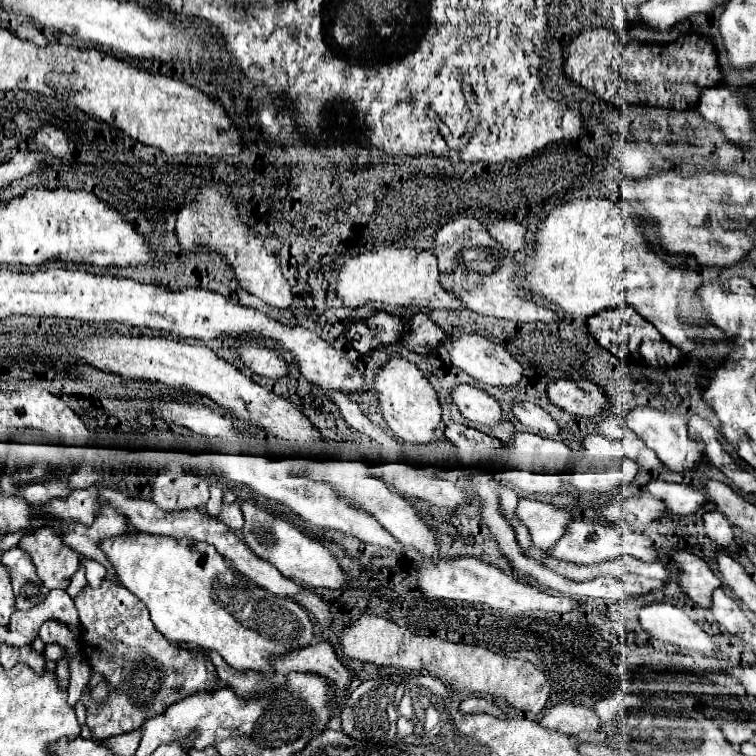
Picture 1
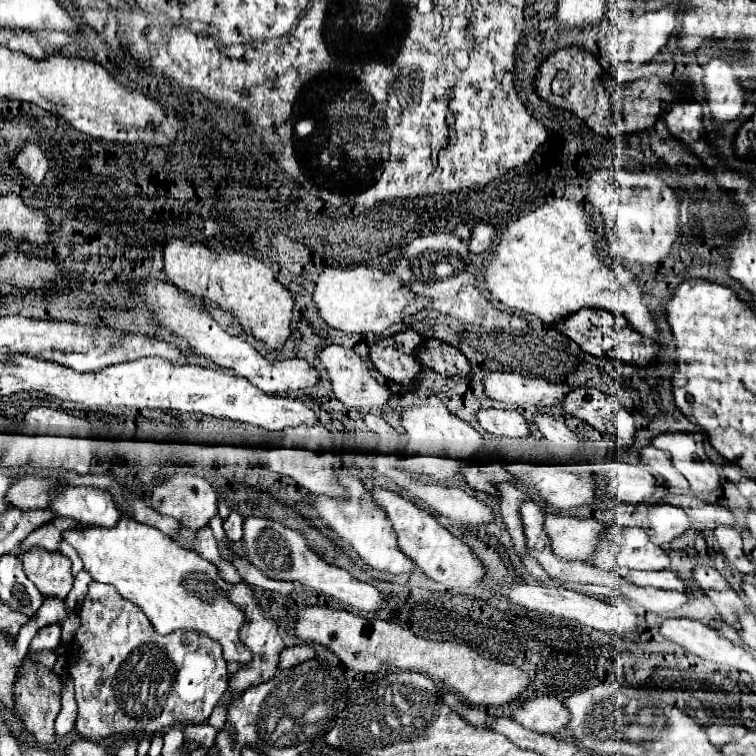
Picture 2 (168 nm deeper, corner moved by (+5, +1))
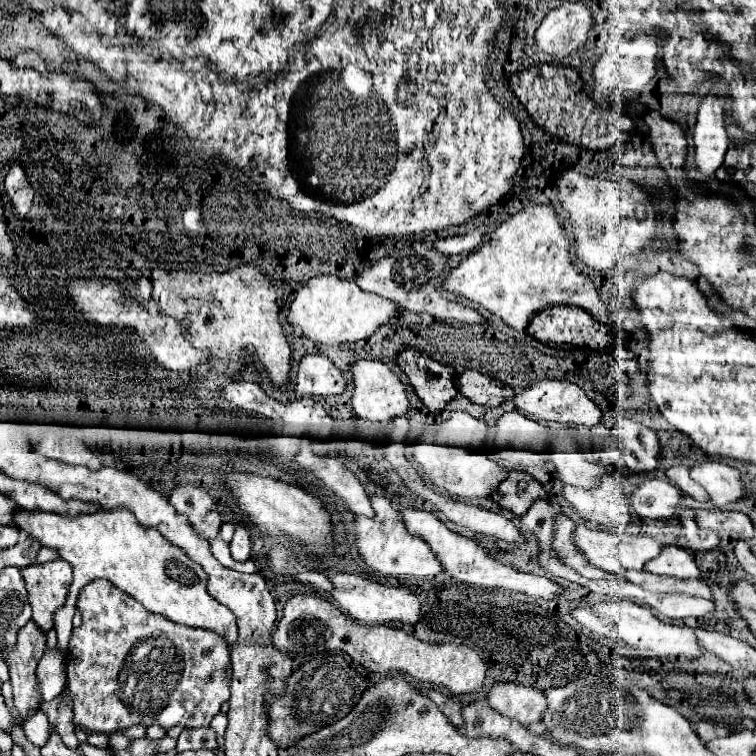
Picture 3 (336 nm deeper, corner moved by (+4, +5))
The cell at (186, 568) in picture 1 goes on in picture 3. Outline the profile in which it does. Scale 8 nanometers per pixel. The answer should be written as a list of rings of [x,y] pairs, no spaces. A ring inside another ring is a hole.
[[[19,509],[13,517],[13,525],[39,541],[41,547],[55,549],[57,555],[73,567],[73,580],[65,605],[55,613],[55,631],[61,651],[69,645],[79,591],[99,577],[111,581],[117,589],[145,605],[145,609],[159,613],[169,621],[209,629],[221,635],[229,645],[235,643],[235,615],[207,593],[205,571],[179,547],[171,545],[157,529],[139,525],[127,509],[99,509],[95,513],[79,513],[75,517],[45,513],[39,509]]]

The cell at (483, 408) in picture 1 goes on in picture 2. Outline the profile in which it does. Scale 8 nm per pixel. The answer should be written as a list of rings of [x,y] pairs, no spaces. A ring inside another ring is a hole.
[[[480,409],[476,413],[478,425],[498,437],[526,437],[528,423],[518,411],[504,411],[504,409]]]

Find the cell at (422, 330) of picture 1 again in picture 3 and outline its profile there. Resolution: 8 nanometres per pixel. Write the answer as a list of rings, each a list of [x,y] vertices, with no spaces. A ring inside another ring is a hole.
[[[463,371],[457,377],[457,387],[473,403],[485,407],[501,407],[513,395],[513,389],[509,385],[499,383],[477,371]]]

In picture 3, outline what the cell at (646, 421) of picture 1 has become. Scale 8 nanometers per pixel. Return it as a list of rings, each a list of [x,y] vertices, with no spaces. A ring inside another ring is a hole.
[[[719,461],[697,463],[691,469],[691,477],[711,495],[711,501],[717,507],[725,507],[729,503],[749,497],[741,481],[741,473],[725,463]]]

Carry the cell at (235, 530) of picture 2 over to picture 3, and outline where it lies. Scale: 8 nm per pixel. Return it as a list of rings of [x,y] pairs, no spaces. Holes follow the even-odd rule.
[[[237,525],[233,541],[231,541],[231,557],[239,563],[245,563],[245,561],[249,561],[249,553],[251,553],[249,533],[243,525]]]

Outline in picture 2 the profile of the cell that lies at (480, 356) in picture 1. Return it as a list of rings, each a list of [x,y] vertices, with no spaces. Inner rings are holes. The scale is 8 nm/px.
[[[484,369],[482,377],[484,393],[490,399],[516,403],[516,405],[540,405],[552,407],[570,391],[568,385],[552,385],[544,379],[522,377],[510,371],[490,371]]]

